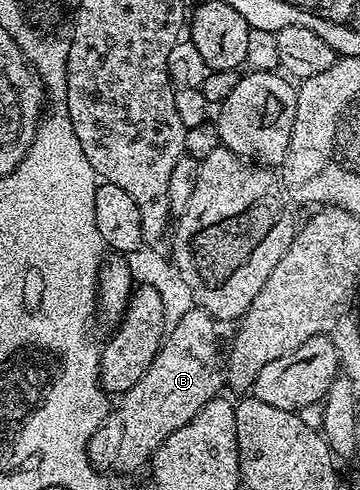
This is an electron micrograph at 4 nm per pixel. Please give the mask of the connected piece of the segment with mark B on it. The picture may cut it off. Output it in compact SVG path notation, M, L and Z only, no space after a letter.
M192 307L189 313L184 313L176 321L176 326L167 330L164 344L161 345L156 358L150 363L146 375L130 387L122 395L120 406L109 408L108 416L104 418L103 423L96 429L96 434L92 436L90 446L90 460L95 469L99 469L101 474L108 473L132 473L135 469L140 469L149 464L152 460L152 454L162 442L174 431L187 427L190 419L206 407L208 401L217 396L216 393L226 385L226 373L222 368L222 361L216 358L216 328L217 322L204 309Z

